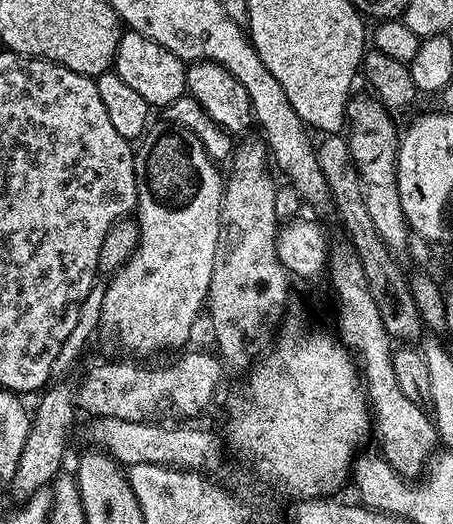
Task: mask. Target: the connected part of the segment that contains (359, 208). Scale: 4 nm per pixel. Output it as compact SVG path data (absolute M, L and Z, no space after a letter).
M342 133L328 134L318 139L315 151L317 162L321 164L321 172L325 172L327 193L330 201L335 201L335 210L347 229L349 244L361 260L369 284L370 295L381 312L382 324L390 337L405 344L416 343L424 333L424 325L420 312L413 300L411 285L405 272L396 263L395 256L381 240L380 233L370 219L367 200L363 195L363 183L359 179L359 170L353 164L351 153L347 147L347 139Z

